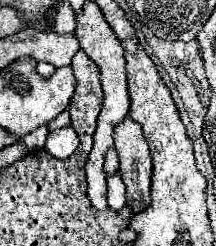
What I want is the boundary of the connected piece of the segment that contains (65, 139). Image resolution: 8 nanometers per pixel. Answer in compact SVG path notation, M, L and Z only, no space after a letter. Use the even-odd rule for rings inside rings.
M65 126L49 132L45 150L55 158L69 158L77 150L77 146L79 146L77 132L71 126Z

